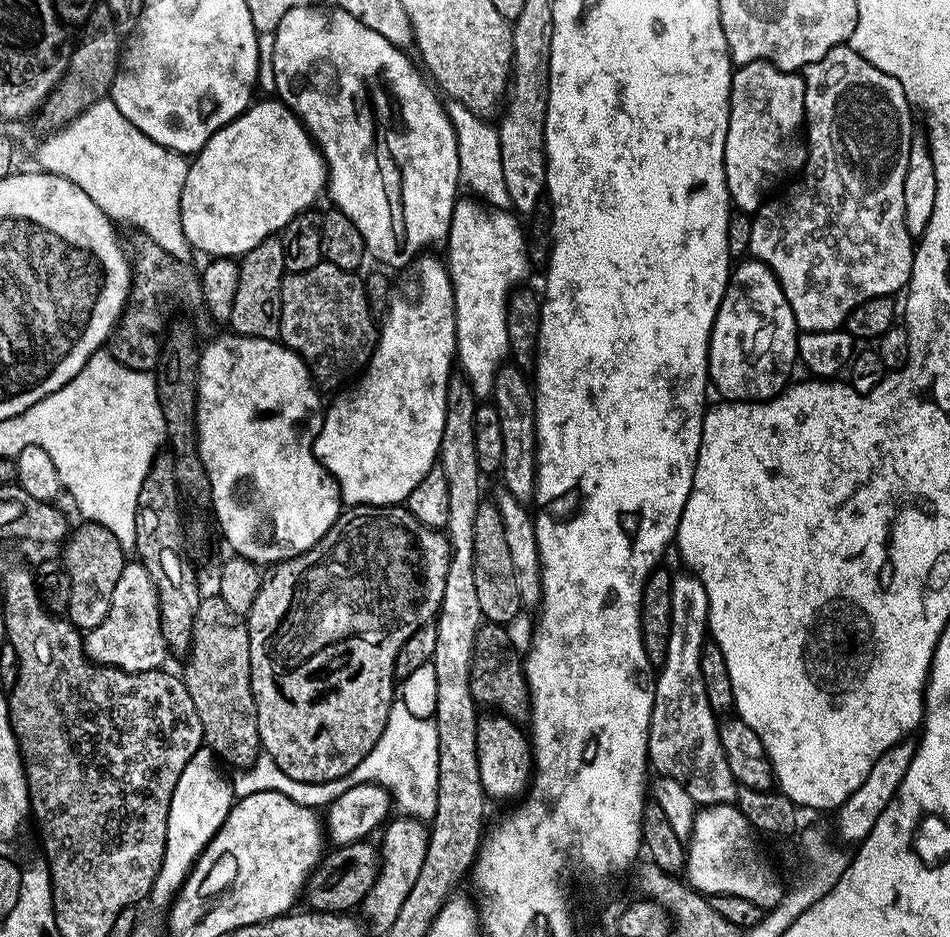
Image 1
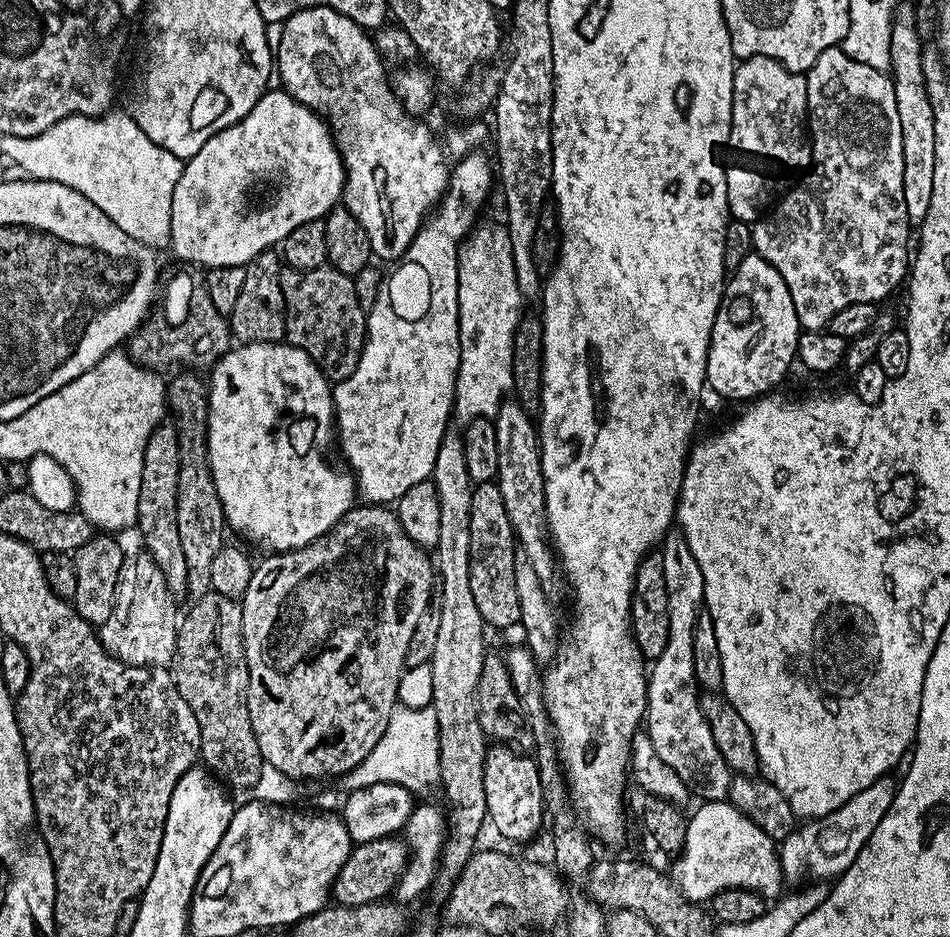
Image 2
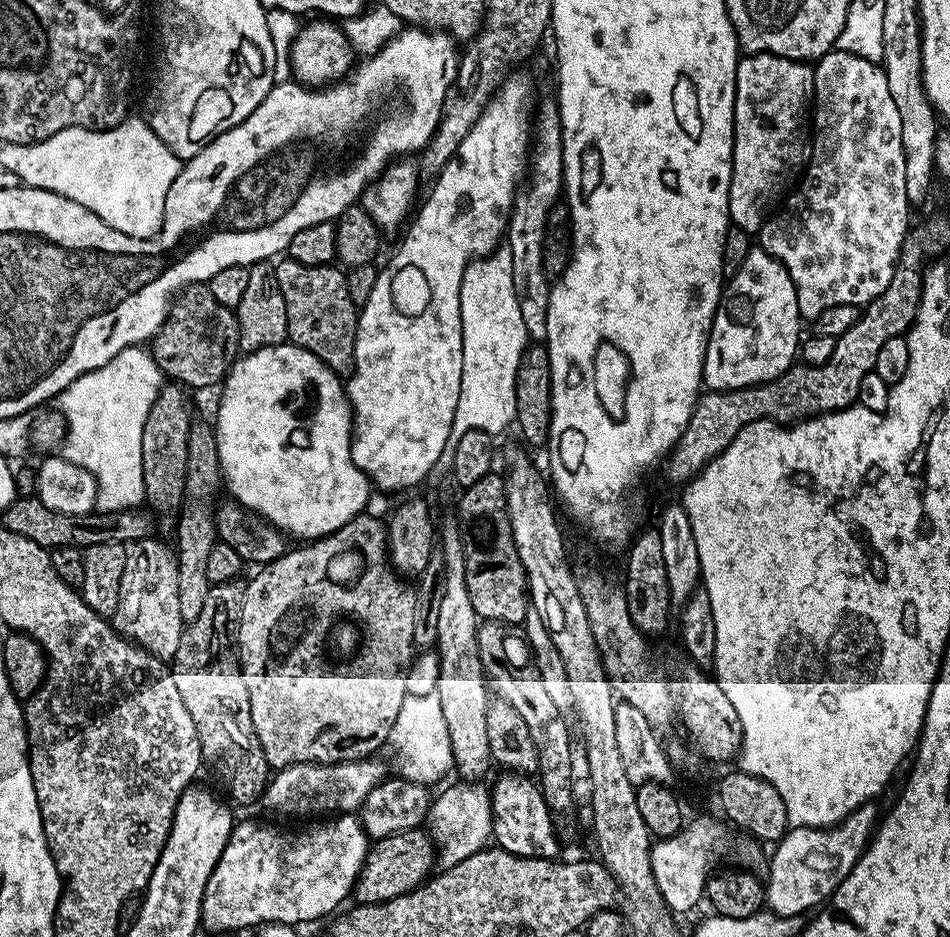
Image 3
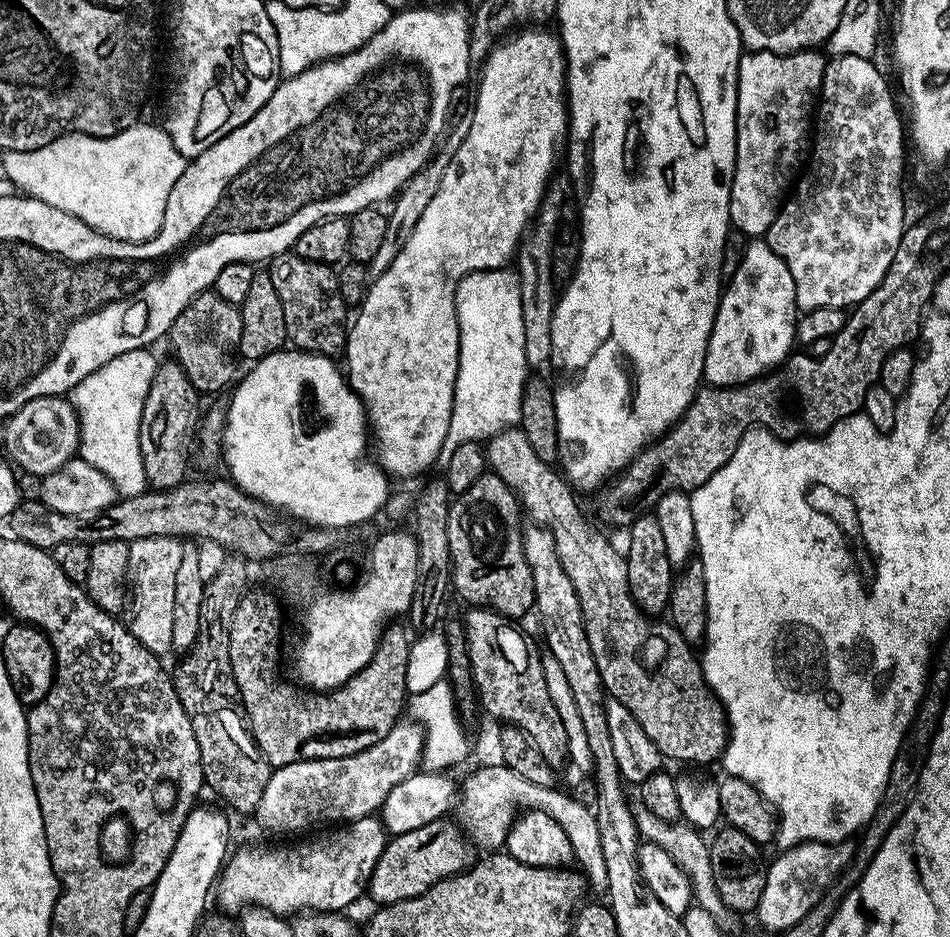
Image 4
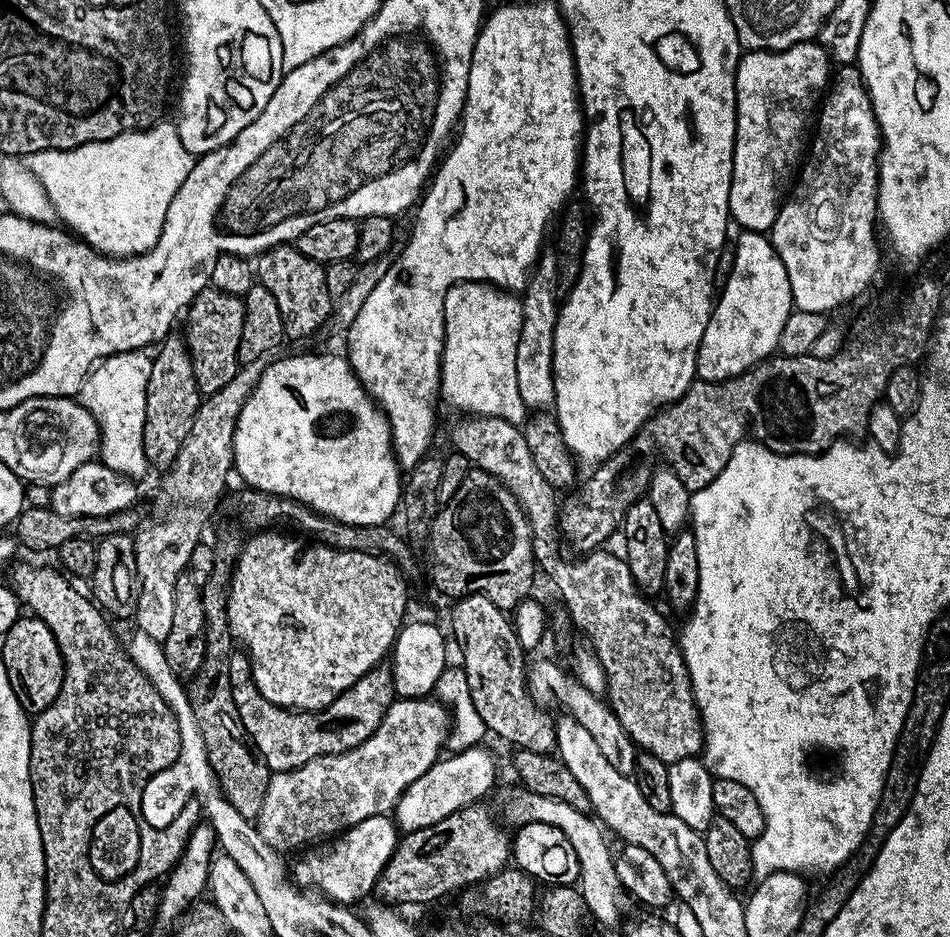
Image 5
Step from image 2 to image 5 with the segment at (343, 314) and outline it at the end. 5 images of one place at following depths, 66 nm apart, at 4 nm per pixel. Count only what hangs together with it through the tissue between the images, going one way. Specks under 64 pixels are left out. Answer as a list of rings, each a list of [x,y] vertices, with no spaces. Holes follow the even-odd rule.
[[[295,243],[278,244],[275,248],[267,248],[255,257],[254,267],[256,279],[274,298],[278,298],[278,310],[282,310],[284,335],[289,341],[304,340],[312,336],[323,324],[332,319],[334,298],[327,289],[325,265],[306,258],[296,248]]]

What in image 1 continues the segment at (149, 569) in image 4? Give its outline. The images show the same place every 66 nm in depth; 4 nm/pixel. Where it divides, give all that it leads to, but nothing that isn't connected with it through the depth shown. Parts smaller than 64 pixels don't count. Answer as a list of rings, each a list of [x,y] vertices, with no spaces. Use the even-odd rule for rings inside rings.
[[[125,563],[106,618],[98,626],[87,629],[84,652],[93,664],[120,668],[123,672],[155,672],[165,667],[164,659],[170,656],[170,649],[162,634],[158,590],[150,574],[146,574],[146,566]]]

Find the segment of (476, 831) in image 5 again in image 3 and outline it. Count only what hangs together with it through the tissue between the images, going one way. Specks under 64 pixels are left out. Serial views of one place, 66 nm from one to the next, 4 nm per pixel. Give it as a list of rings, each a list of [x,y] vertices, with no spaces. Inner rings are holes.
[[[420,828],[390,834],[386,838],[375,841],[369,847],[364,865],[357,874],[354,887],[355,903],[377,904],[386,902],[390,898],[398,898],[407,892],[413,892],[415,888],[420,887],[425,880],[429,879],[433,871],[432,863],[434,866],[437,860],[437,848],[432,843],[432,837]]]

